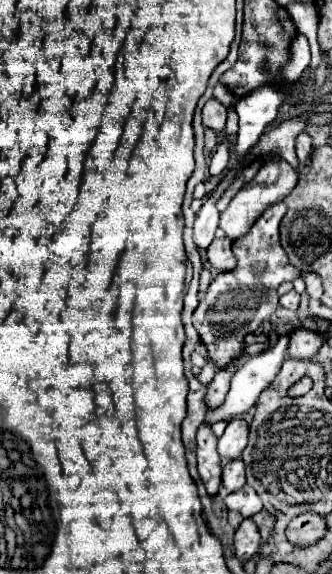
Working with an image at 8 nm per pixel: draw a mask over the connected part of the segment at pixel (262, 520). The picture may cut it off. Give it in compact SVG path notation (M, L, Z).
M258 511L256 515L252 515L252 521L258 525L258 529L260 529L260 535L262 535L262 539L266 541L268 539L268 535L270 535L270 531L272 531L272 527L274 527L274 517L268 513L268 511Z

